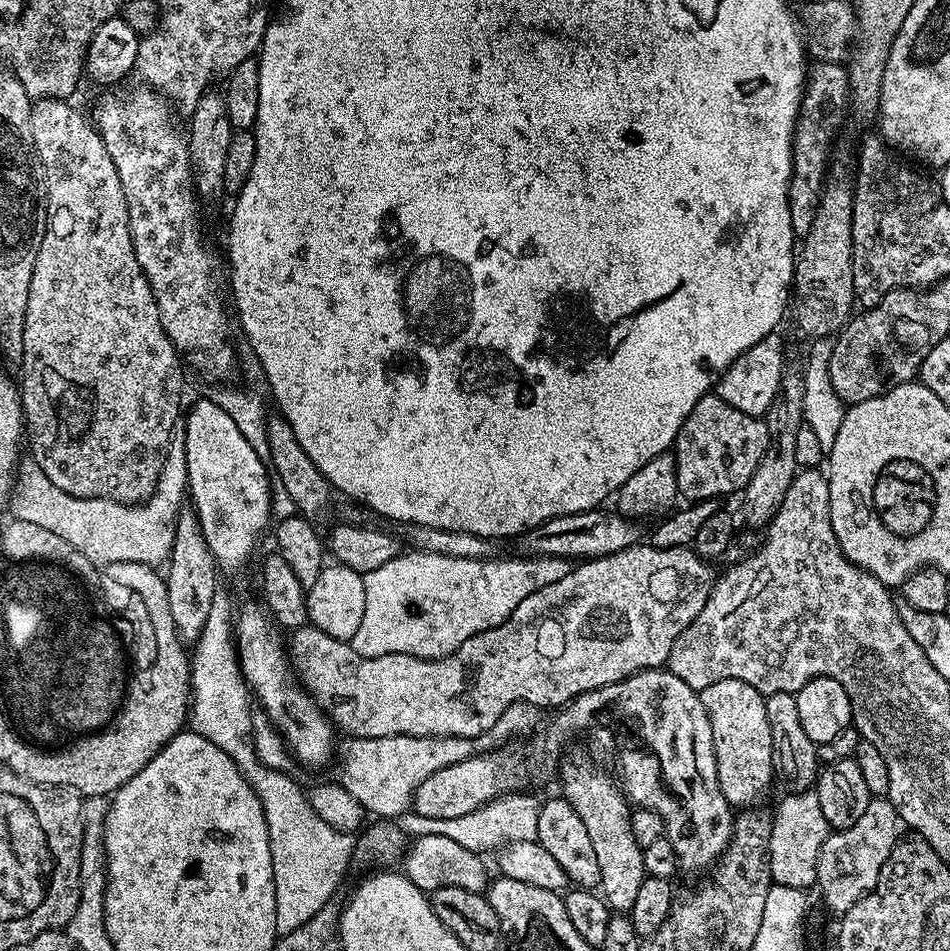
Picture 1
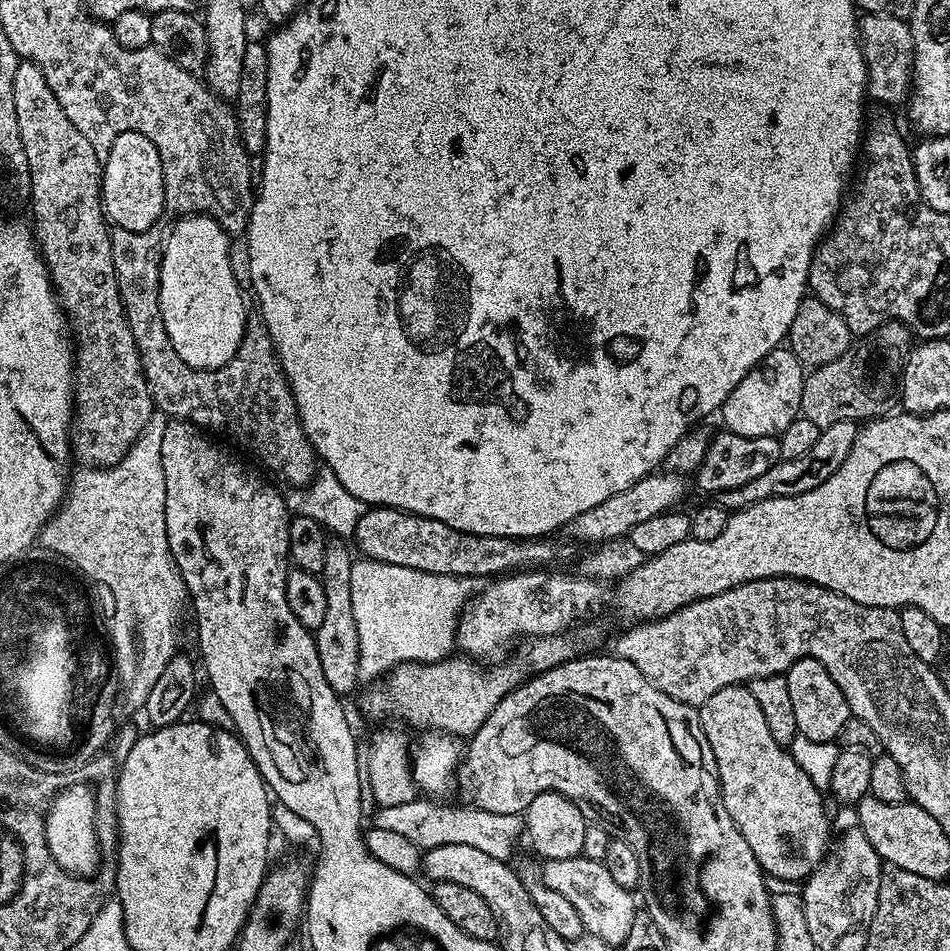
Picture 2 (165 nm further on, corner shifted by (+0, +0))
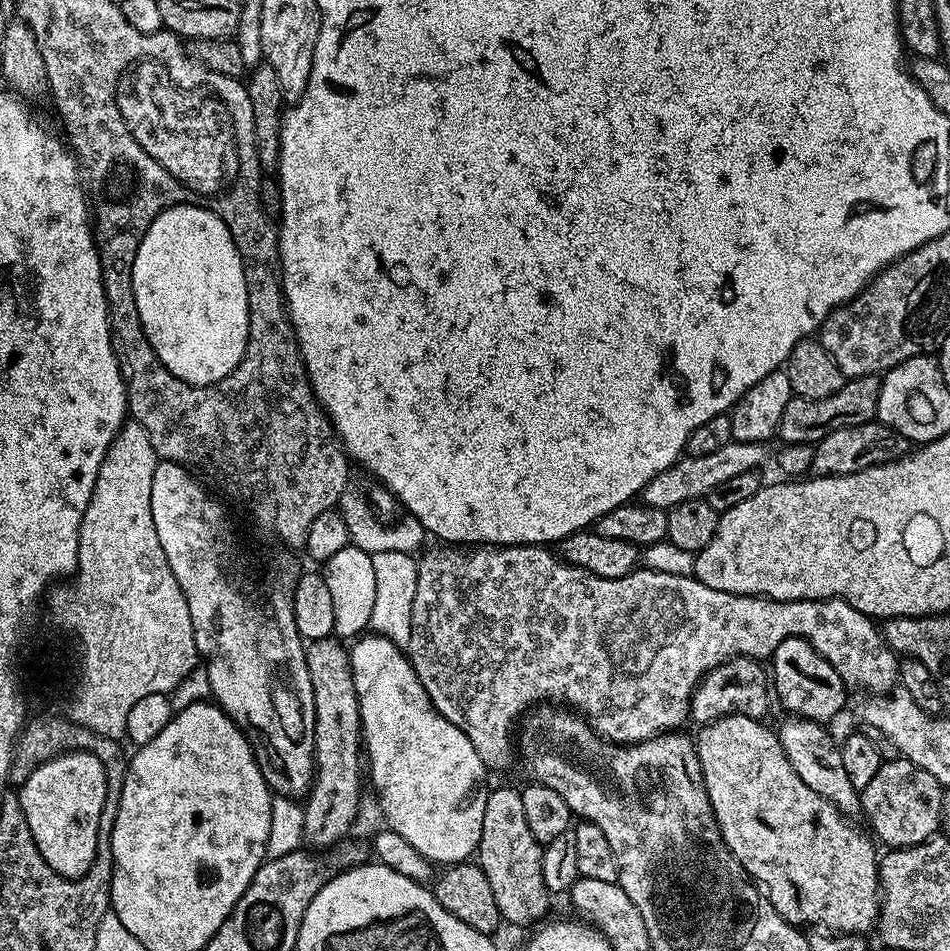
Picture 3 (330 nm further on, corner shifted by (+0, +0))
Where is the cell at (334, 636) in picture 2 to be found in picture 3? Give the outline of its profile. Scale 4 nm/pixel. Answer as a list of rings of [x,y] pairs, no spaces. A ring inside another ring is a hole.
[[[331,636],[326,639],[309,641],[305,647],[307,670],[310,673],[310,684],[314,691],[314,708],[315,708],[315,774],[313,784],[309,788],[304,805],[304,839],[310,845],[317,844],[323,850],[331,849],[333,844],[345,839],[352,828],[352,823],[356,820],[356,811],[360,808],[360,772],[362,776],[362,733],[360,731],[360,707],[358,706],[357,691],[354,690],[352,667],[349,664],[351,653],[342,646],[343,641],[337,637]]]

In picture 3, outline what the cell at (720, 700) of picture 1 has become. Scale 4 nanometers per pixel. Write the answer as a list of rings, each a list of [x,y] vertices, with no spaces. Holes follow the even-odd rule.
[[[734,714],[733,716],[723,716],[714,722],[703,725],[699,729],[700,733],[695,733],[696,757],[704,775],[708,800],[712,803],[712,815],[716,818],[719,839],[726,842],[726,846],[732,851],[732,857],[744,867],[744,871],[748,873],[749,877],[763,889],[768,900],[774,906],[774,910],[778,910],[778,914],[786,922],[797,926],[825,924],[825,929],[836,934],[867,934],[866,932],[870,931],[871,928],[873,931],[880,918],[880,866],[878,851],[876,852],[877,845],[867,835],[864,837],[852,825],[855,823],[851,819],[841,816],[829,800],[814,794],[814,790],[810,790],[810,786],[806,786],[806,782],[802,782],[802,778],[798,778],[794,766],[790,764],[790,758],[786,758],[779,735],[773,729],[771,732],[766,725],[767,723],[764,720],[755,720],[742,714]]]

